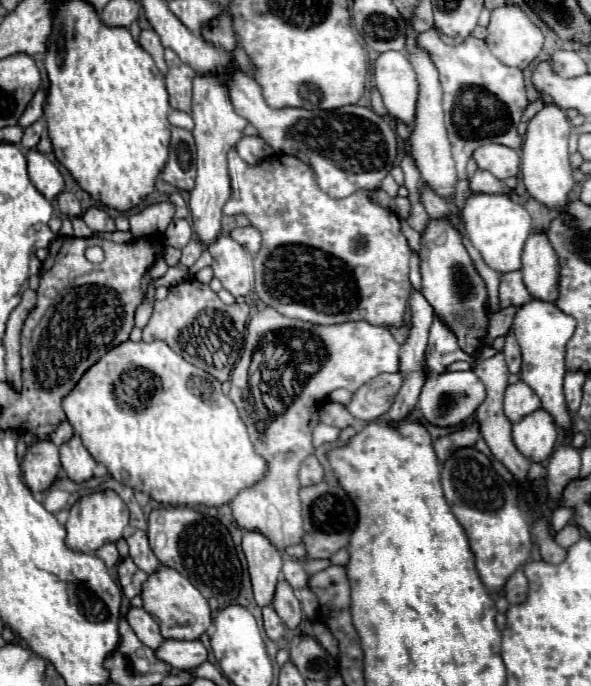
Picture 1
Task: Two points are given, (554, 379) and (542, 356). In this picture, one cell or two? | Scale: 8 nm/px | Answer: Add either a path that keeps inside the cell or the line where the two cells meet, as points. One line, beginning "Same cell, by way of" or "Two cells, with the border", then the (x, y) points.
Same cell, by way of (545, 368)

